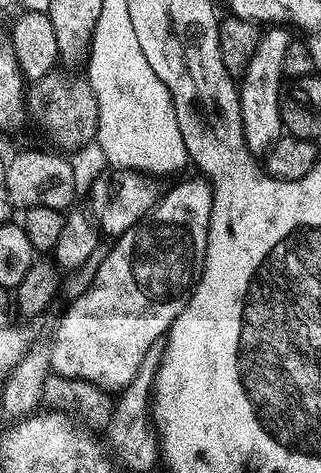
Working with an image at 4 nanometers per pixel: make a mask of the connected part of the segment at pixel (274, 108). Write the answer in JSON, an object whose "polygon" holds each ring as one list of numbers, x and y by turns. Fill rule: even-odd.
{"polygon":[[269,26,255,46,255,55,251,57,251,66,239,78,239,110,245,127,245,141,255,154,268,152,269,147,283,134,281,126,281,98,283,95,283,58,291,43,290,29,285,26]]}

